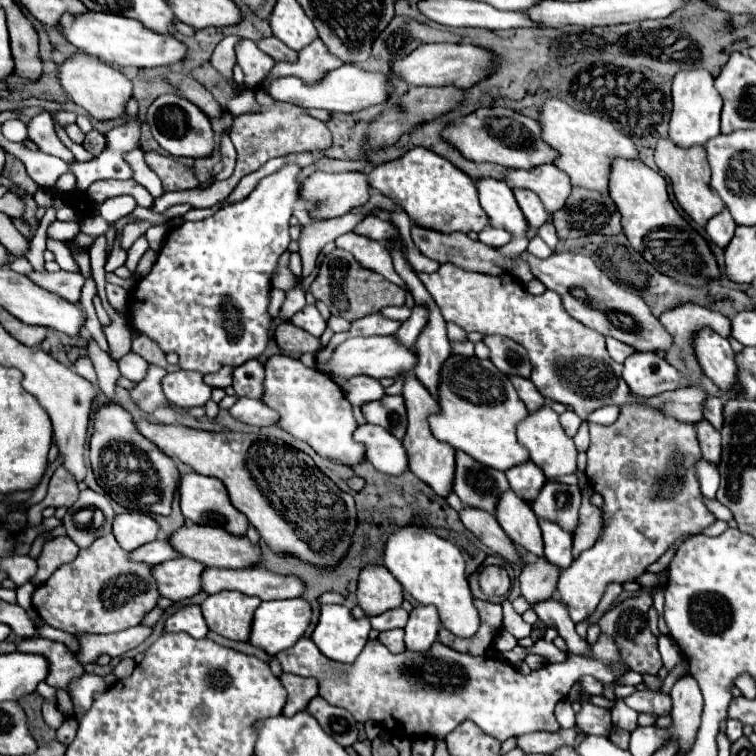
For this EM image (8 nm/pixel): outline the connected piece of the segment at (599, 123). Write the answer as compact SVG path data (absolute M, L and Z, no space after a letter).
M551 98L541 108L541 126L543 126L543 140L559 150L559 158L555 166L569 174L573 186L581 186L587 190L595 190L601 194L609 192L609 172L611 162L615 158L631 158L639 160L639 150L629 136L619 132L609 120L603 120L595 114L585 114L573 110L563 100Z

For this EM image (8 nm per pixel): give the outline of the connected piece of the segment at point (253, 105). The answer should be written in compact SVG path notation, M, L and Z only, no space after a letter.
M245 88L245 92L241 96L235 96L233 100L227 102L225 106L227 112L231 112L233 116L241 116L245 112L255 112L257 110L257 98L255 98L255 90Z

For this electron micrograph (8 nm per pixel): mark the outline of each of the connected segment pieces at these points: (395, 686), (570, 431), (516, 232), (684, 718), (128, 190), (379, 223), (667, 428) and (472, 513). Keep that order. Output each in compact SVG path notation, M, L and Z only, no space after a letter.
M603 636L597 644L591 646L589 656L577 656L571 654L567 662L563 664L545 664L541 670L531 672L529 676L519 674L509 662L505 660L493 660L489 656L469 656L463 652L457 652L441 642L435 642L427 652L411 652L403 650L401 654L391 654L379 640L369 640L365 644L365 650L359 654L357 662L345 664L345 662L333 662L331 658L325 658L321 650L311 642L311 638L299 638L295 646L289 650L283 650L275 656L281 662L283 672L291 672L297 676L313 676L319 682L319 694L333 706L345 708L353 714L353 718L361 724L373 720L381 724L385 730L395 730L395 736L409 736L409 738L445 738L451 730L455 730L463 720L473 720L481 730L495 736L497 740L505 742L509 736L533 732L533 730L545 730L555 732L559 730L559 724L553 716L553 708L559 700L567 696L571 686L585 674L595 676L601 682L615 682L615 676L607 670L609 664L619 666L619 670L627 672L629 668L621 662L619 650L615 648L613 638Z
M565 410L565 412L559 416L559 422L561 422L561 426L563 426L563 430L565 430L567 436L575 436L575 432L577 432L577 428L579 428L579 424L581 424L579 416L577 416L573 410Z
M493 178L477 180L477 190L481 206L491 220L491 226L509 230L509 234L512 234L511 241L500 248L503 256L511 258L524 252L529 244L529 238L525 238L529 222L525 222L525 216L517 206L513 190L503 180L493 180Z
M683 674L669 694L673 700L673 726L667 730L667 736L679 740L679 750L687 750L693 744L701 722L703 694L697 686L697 680L691 674Z
M97 180L87 188L85 194L89 200L97 204L103 203L108 198L123 196L123 194L133 196L137 204L143 208L149 208L153 204L153 196L135 180Z
M367 216L353 232L367 236L371 240L387 240L387 238L399 238L399 230L393 222L383 220L379 216Z
M623 406L615 424L589 424L589 434L591 444L587 448L585 474L593 490L603 496L605 524L595 546L591 550L581 552L579 558L575 558L567 570L561 570L557 582L557 590L561 594L561 600L569 604L569 616L573 618L573 622L585 620L597 608L599 600L603 598L611 582L635 582L647 570L647 566L651 566L659 556L663 556L669 550L669 546L677 538L681 538L683 534L699 534L715 522L715 516L701 502L699 482L693 472L693 462L701 458L693 424L675 422L673 418L667 418L661 412L647 406Z
M465 508L461 512L461 522L465 524L465 528L469 528L481 540L481 544L491 548L495 554L499 554L501 558L505 558L511 564L521 564L519 550L515 548L511 538L505 534L505 530L501 530L495 516L487 514L483 510Z

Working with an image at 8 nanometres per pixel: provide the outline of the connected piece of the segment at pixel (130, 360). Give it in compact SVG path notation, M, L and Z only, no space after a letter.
M129 352L129 354L125 354L118 361L118 366L121 375L125 376L125 378L129 378L129 380L143 380L147 376L149 364L139 354Z

